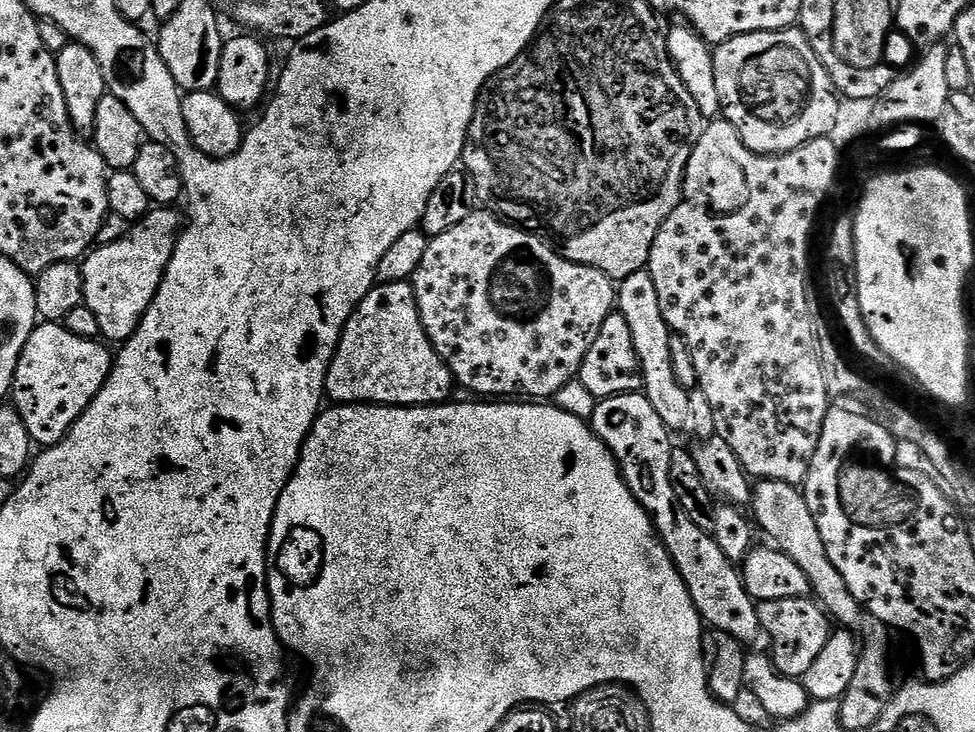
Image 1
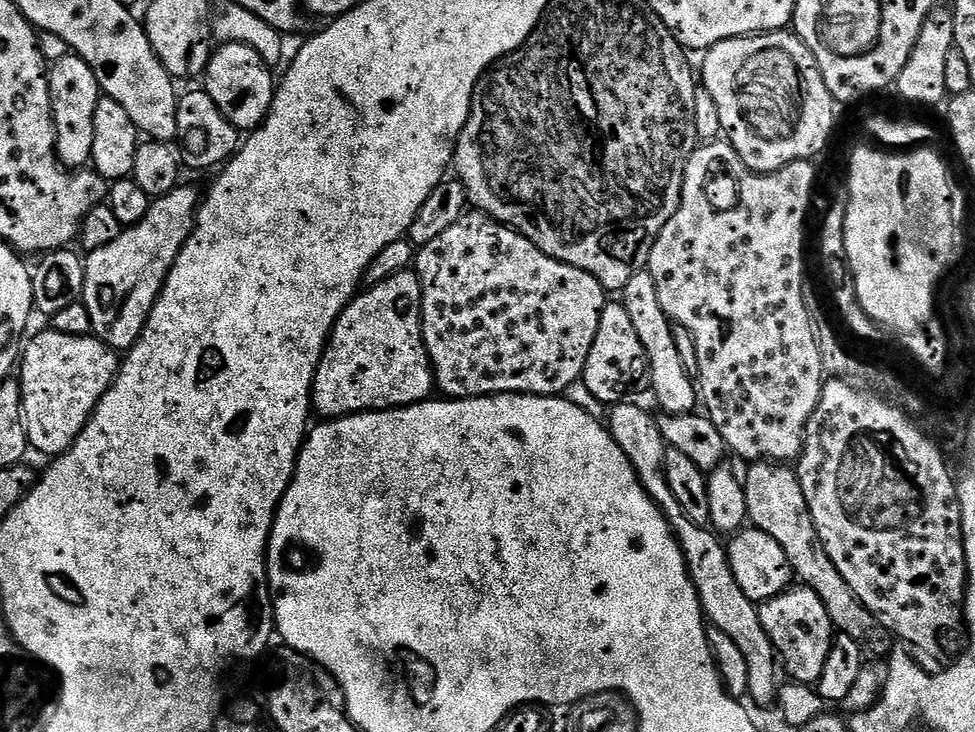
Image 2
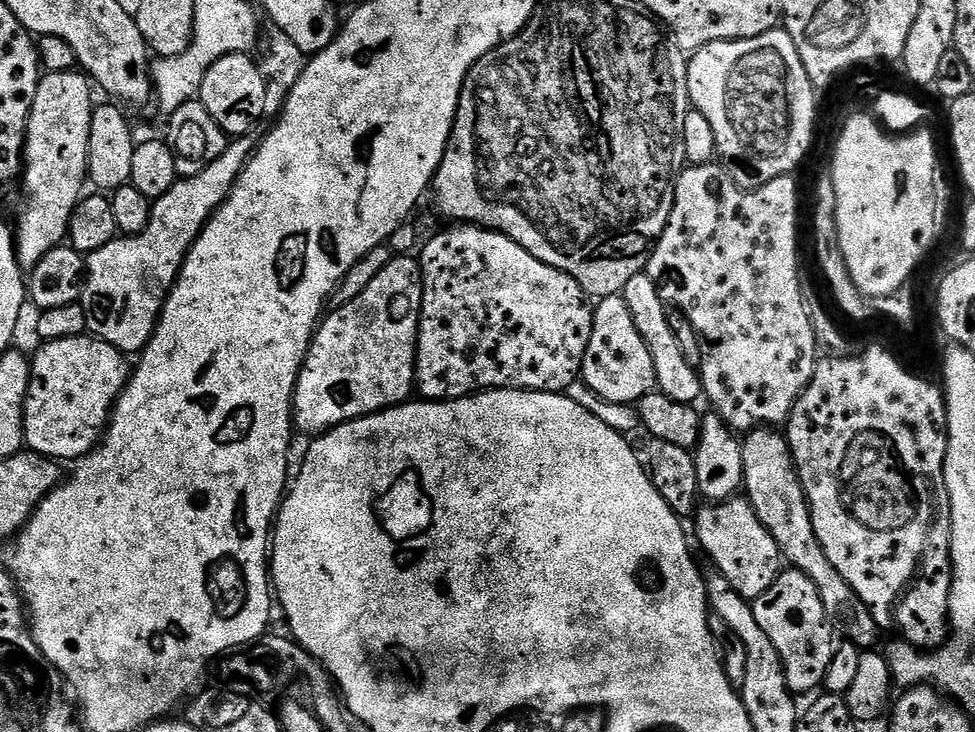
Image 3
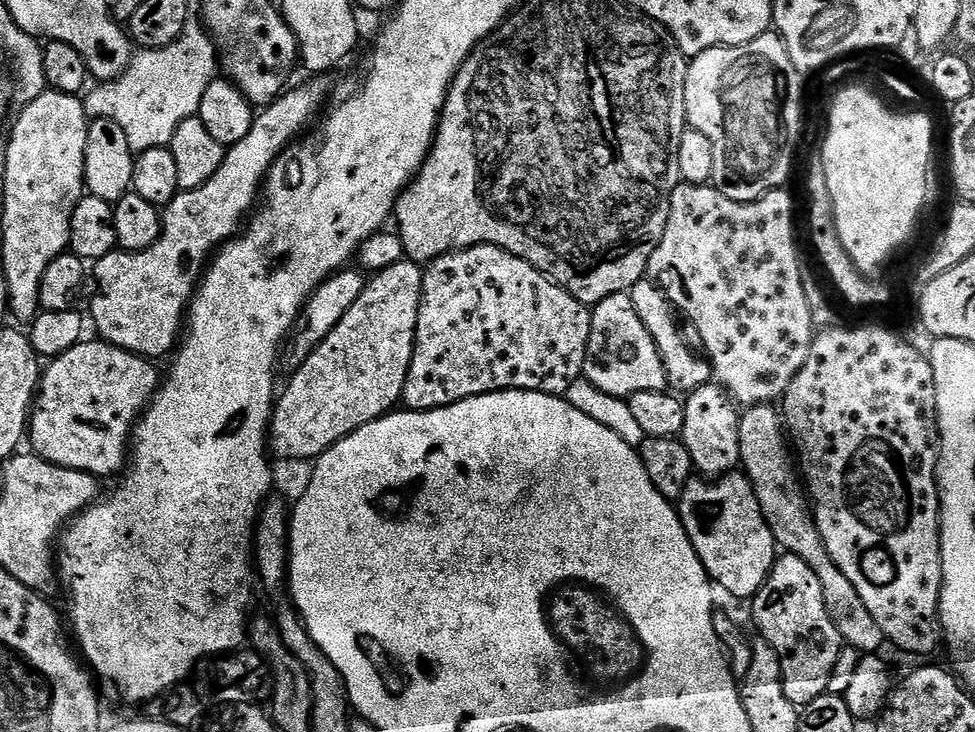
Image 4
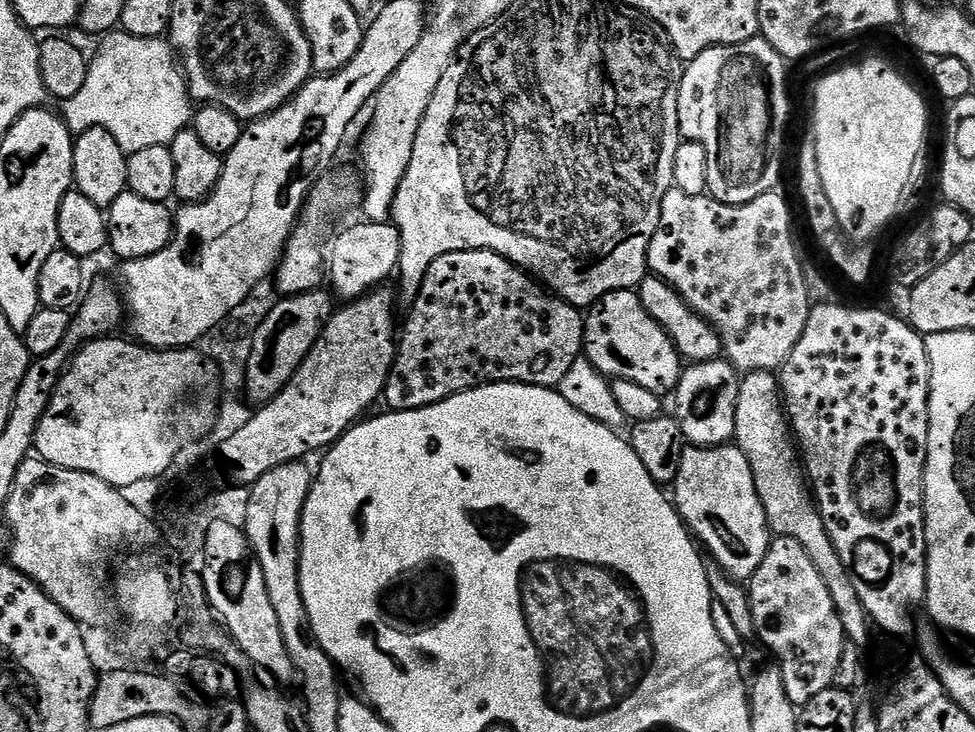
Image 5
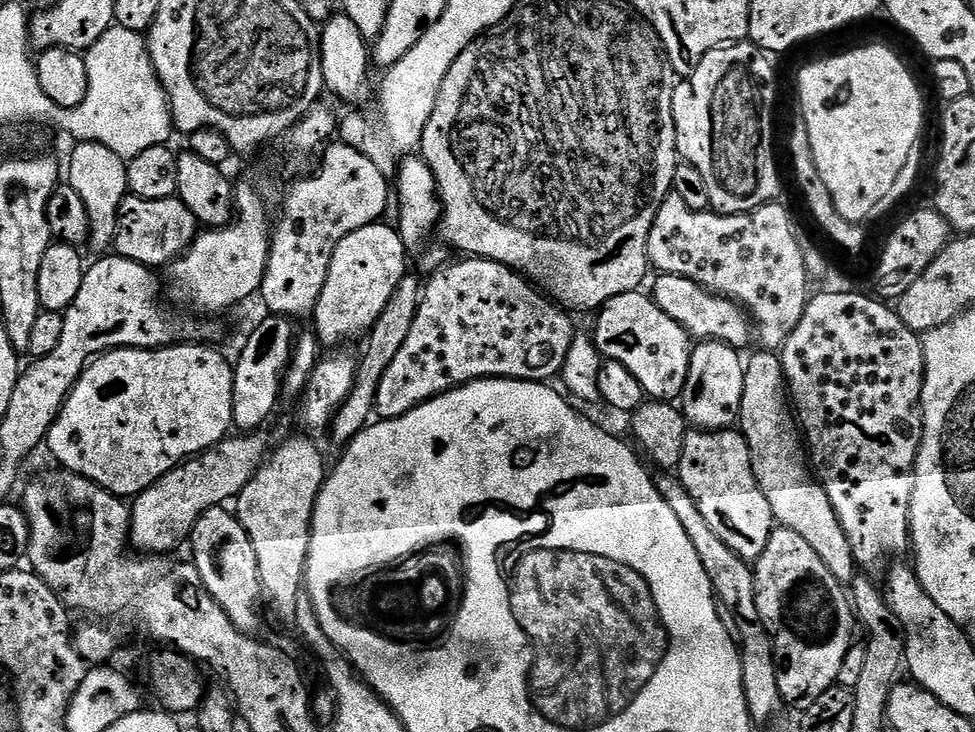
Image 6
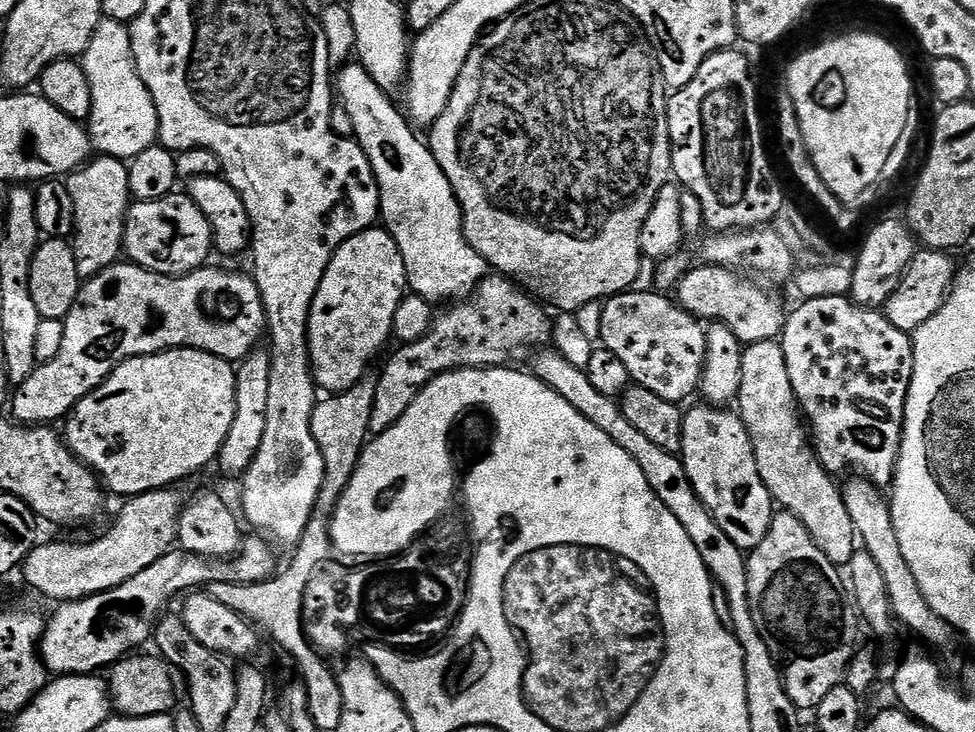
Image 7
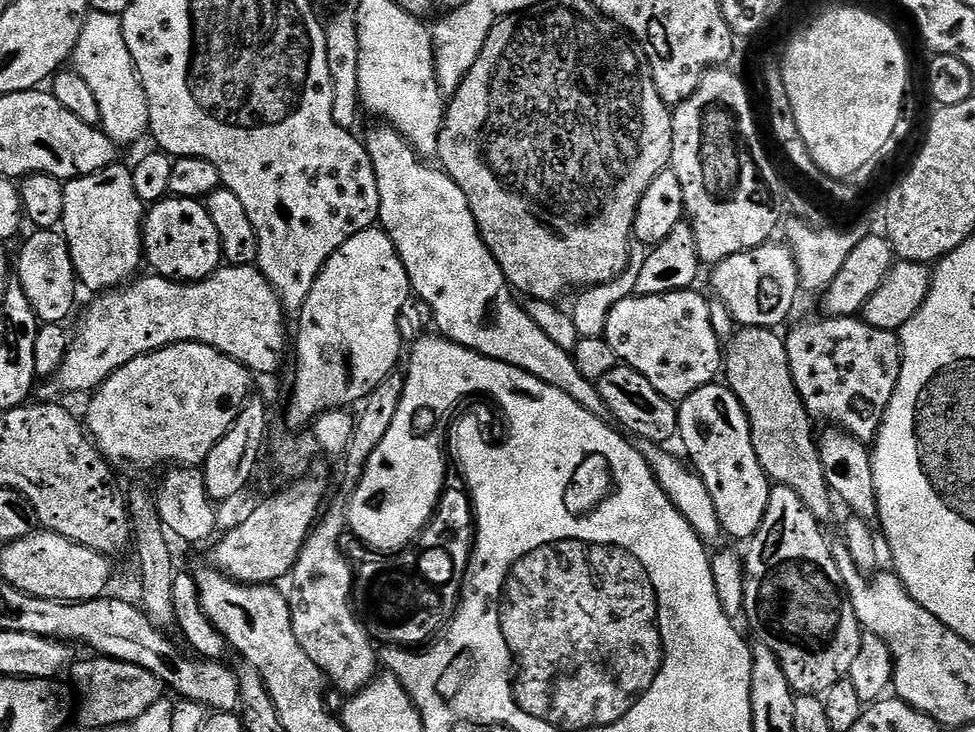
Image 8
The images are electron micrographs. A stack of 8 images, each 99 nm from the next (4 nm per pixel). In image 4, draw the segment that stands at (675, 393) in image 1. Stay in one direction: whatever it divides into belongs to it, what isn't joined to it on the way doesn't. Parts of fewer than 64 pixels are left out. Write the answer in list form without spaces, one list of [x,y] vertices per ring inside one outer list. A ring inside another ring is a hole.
[[[645,278],[634,285],[630,290],[630,295],[634,302],[634,310],[638,310],[638,318],[642,318],[642,326],[646,326],[646,330],[650,330],[650,338],[654,338],[654,342],[658,346],[658,354],[662,358],[662,366],[666,370],[668,388],[680,394],[687,394],[696,390],[698,386],[713,383],[711,362],[697,349],[696,353],[684,341],[684,336],[680,333],[679,326],[676,325],[677,313],[663,290]]]

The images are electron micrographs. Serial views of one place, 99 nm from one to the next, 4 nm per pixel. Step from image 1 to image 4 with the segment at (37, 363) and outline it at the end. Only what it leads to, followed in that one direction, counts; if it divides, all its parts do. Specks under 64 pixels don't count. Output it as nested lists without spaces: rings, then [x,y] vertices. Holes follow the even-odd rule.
[[[85,339],[60,356],[51,357],[47,361],[30,408],[30,423],[26,432],[30,440],[32,436],[31,451],[43,460],[88,472],[97,478],[115,477],[125,467],[130,433],[158,387],[158,376],[156,380],[156,368],[152,365],[155,363],[151,359],[136,356],[103,339],[95,339]]]

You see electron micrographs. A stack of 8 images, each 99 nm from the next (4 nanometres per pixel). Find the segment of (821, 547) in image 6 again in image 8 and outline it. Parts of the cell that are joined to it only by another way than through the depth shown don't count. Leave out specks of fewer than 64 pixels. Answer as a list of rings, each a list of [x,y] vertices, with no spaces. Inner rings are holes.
[[[741,327],[727,341],[722,372],[728,375],[728,387],[746,410],[752,427],[754,454],[758,454],[758,462],[769,481],[794,490],[816,520],[827,522],[832,516],[834,493],[822,470],[817,437],[812,437],[813,417],[808,415],[800,391],[796,389],[786,354],[786,340],[780,334],[771,328]]]

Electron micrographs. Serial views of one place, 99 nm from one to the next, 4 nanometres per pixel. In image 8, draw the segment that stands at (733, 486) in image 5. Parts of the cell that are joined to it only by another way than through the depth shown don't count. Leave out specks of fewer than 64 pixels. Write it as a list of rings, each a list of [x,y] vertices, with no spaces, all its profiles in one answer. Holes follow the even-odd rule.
[[[727,383],[707,384],[679,401],[678,440],[684,443],[691,467],[706,482],[710,498],[714,498],[723,535],[751,541],[766,514],[770,481],[758,462],[758,454],[754,454],[746,410]]]

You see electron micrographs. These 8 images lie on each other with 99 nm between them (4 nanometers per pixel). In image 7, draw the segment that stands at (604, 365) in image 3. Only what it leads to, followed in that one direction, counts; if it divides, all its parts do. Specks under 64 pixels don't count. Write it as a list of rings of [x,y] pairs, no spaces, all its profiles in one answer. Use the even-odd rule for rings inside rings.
[[[629,290],[621,292],[618,296],[613,296],[603,305],[604,313],[600,316],[600,340],[599,343],[605,348],[609,348],[614,354],[618,354],[618,359],[626,365],[629,377],[635,383],[641,384],[646,390],[654,390],[654,394],[658,394],[658,398],[666,398],[666,402],[671,404],[683,405],[687,396],[696,396],[700,387],[700,379],[702,378],[702,370],[704,369],[704,359],[706,358],[706,328],[697,317],[685,308],[680,307],[675,299],[667,300],[667,295],[661,294],[659,291],[652,292],[636,292],[637,290]]]

